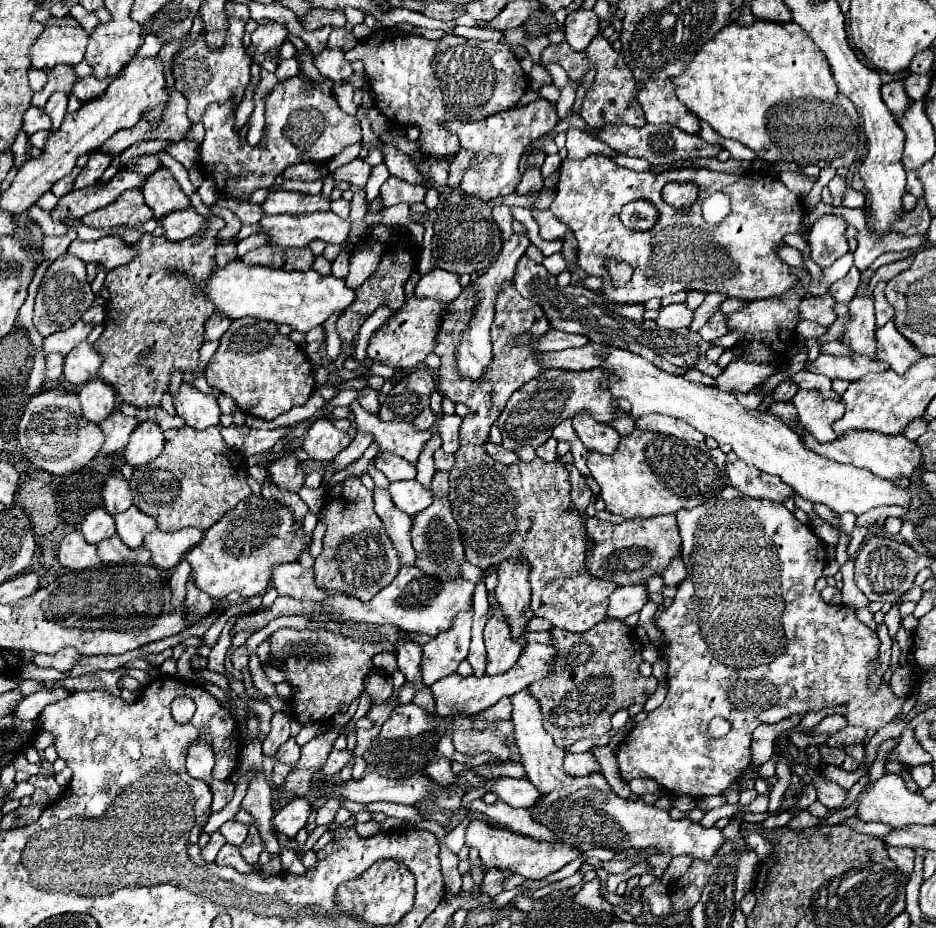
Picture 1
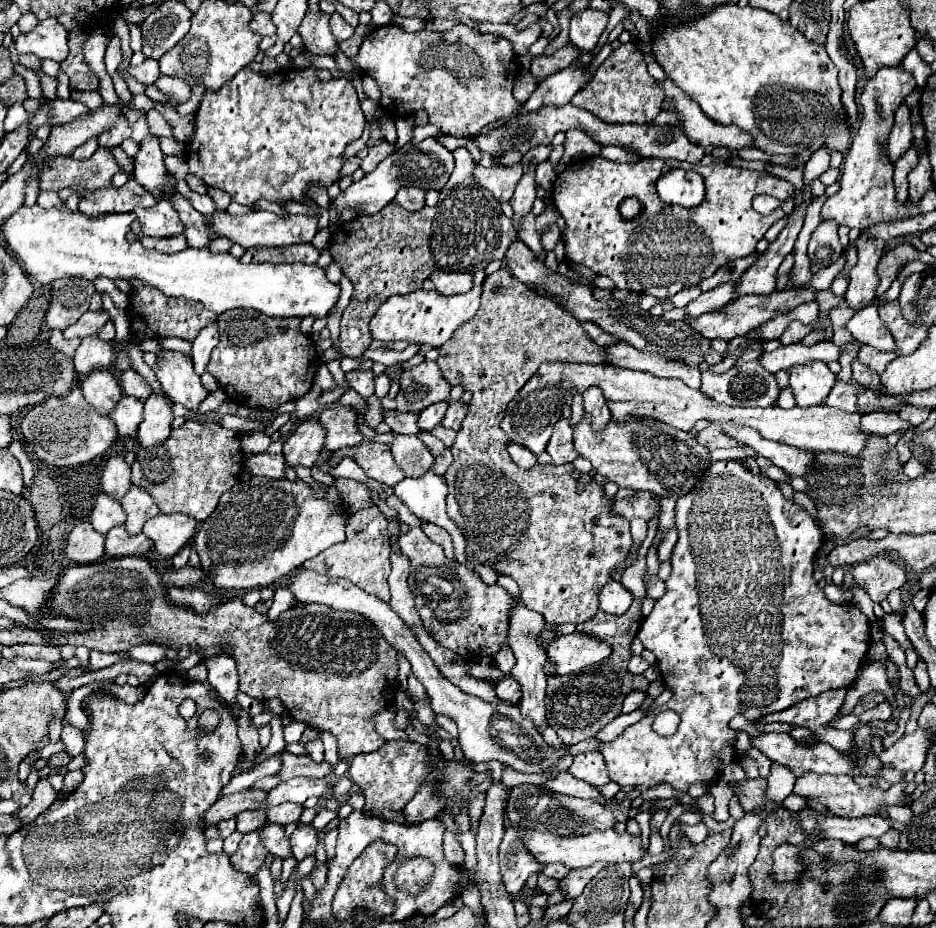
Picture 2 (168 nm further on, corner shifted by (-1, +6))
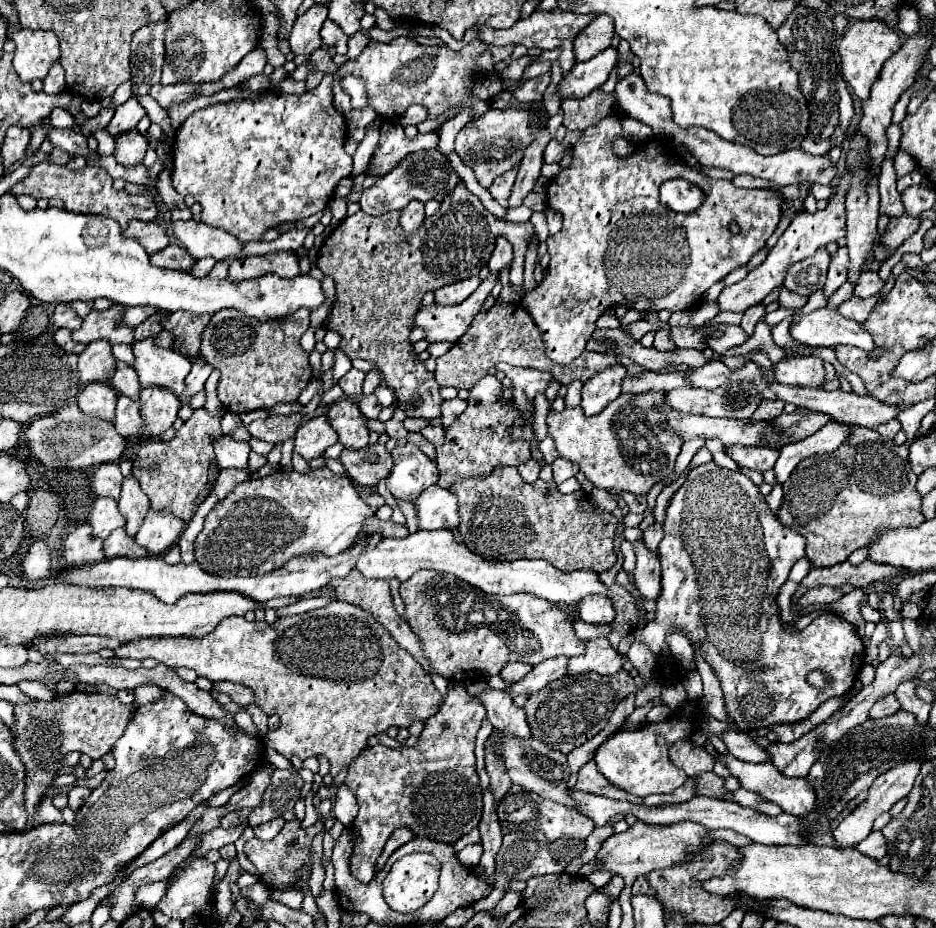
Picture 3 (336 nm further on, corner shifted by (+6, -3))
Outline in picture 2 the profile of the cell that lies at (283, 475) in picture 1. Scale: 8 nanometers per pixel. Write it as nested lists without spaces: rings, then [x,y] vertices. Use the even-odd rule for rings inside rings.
[[[308,419],[300,423],[294,433],[284,441],[284,459],[288,467],[312,467],[322,451],[324,433],[322,427],[318,427],[316,419]]]

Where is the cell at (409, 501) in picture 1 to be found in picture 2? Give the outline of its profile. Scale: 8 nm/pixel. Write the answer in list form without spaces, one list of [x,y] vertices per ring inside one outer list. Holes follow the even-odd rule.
[[[432,471],[418,479],[402,479],[398,485],[394,485],[394,495],[418,517],[426,519],[434,525],[444,527],[448,533],[452,533],[454,547],[456,547],[456,559],[460,563],[466,563],[464,555],[464,537],[462,531],[450,521],[446,515],[446,481]]]

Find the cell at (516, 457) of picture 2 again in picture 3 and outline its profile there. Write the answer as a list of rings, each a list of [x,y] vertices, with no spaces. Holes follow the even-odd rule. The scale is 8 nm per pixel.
[[[529,460],[529,462],[525,462],[523,466],[519,466],[517,470],[519,470],[519,474],[521,474],[521,478],[523,478],[525,482],[535,482],[535,480],[539,478],[541,464],[535,462],[535,460]]]

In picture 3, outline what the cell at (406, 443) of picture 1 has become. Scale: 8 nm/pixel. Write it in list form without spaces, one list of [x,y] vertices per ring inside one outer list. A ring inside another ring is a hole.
[[[405,444],[393,448],[393,470],[387,478],[387,490],[407,502],[415,502],[417,496],[429,486],[437,484],[439,470],[417,446]]]

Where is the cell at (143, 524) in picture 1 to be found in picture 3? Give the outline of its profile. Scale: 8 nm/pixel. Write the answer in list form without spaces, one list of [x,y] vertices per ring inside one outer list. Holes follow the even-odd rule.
[[[127,476],[123,480],[123,490],[119,498],[119,512],[127,518],[127,524],[125,524],[127,534],[131,536],[137,534],[147,510],[149,510],[147,494],[141,490],[139,482],[133,476]]]

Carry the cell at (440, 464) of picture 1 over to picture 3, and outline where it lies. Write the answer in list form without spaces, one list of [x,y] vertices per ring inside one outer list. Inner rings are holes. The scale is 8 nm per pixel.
[[[425,426],[425,428],[421,428],[421,434],[437,448],[437,446],[441,446],[443,444],[443,438],[445,438],[445,432],[443,432],[443,428],[441,426]]]

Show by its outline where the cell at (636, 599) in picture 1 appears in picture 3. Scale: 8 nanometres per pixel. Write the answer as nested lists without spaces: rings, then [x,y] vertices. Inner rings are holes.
[[[597,596],[583,598],[577,606],[577,614],[579,620],[583,618],[583,622],[587,624],[605,624],[605,622],[613,622],[615,618],[611,598],[597,598]]]

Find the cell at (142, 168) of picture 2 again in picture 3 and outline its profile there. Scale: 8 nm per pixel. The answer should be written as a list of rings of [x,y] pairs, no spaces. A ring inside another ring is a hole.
[[[137,130],[123,132],[123,134],[115,136],[115,154],[113,156],[123,166],[141,164],[147,146],[149,146],[147,138],[143,134],[139,134]]]

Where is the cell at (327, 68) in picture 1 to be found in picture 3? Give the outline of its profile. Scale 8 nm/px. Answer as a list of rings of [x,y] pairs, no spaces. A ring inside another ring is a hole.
[[[329,2],[313,4],[303,16],[299,16],[289,34],[289,44],[295,54],[311,54],[321,48],[319,30],[327,18]]]

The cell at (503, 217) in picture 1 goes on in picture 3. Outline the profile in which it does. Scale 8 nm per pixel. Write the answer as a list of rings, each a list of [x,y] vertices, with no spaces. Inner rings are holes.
[[[517,166],[513,170],[507,170],[505,174],[501,174],[493,186],[491,186],[491,196],[503,206],[507,208],[507,202],[509,202],[509,196],[511,196],[511,188],[513,188],[513,182],[515,182],[515,176],[517,176]]]

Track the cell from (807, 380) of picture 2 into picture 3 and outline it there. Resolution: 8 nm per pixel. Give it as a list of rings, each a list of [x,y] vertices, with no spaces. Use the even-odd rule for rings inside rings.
[[[789,356],[773,364],[777,382],[793,386],[823,386],[823,360],[817,356]]]

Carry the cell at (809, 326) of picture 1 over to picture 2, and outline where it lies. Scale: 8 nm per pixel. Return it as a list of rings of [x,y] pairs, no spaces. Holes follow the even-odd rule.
[[[882,239],[858,241],[858,263],[850,271],[850,285],[844,295],[848,307],[852,307],[854,313],[868,307],[876,297],[878,263],[884,255],[884,245],[886,243]]]

